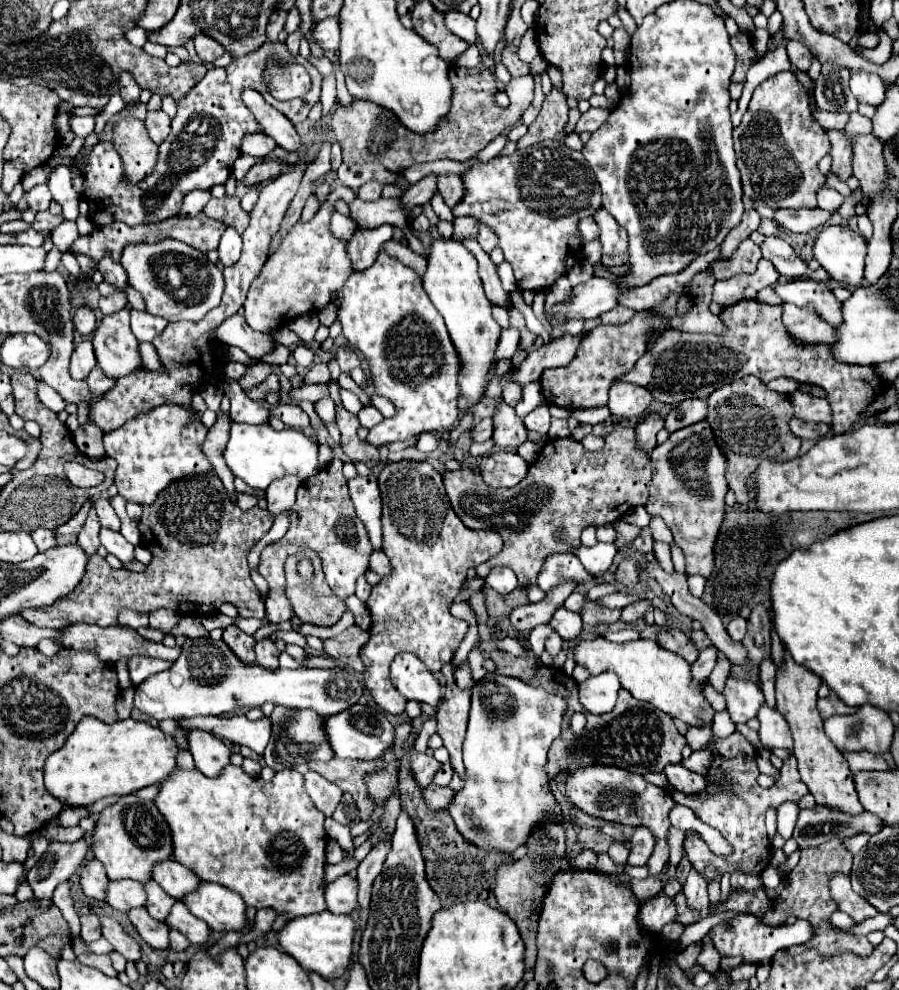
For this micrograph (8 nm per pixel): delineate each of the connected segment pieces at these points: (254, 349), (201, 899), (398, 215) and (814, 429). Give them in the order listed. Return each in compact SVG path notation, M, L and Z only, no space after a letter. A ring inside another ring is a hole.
M239 314L227 318L227 322L223 322L215 330L215 338L219 338L219 342L223 342L227 346L241 348L243 352L247 352L251 358L257 358L257 360L261 360L265 354L271 354L277 346L269 338L269 334L261 334L261 332L251 330L247 326L245 318Z
M201 882L197 892L189 894L183 904L215 932L245 932L249 924L247 904L241 894L235 894L219 884Z
M355 198L349 204L349 212L351 212L351 218L357 222L357 228L361 230L373 230L373 228L379 228L381 224L391 224L401 230L407 228L407 218L403 214L399 200L379 198L373 202L363 202Z
M791 418L789 426L791 426L791 432L793 432L797 438L807 438L807 440L819 440L819 438L823 438L823 436L829 432L829 426L827 426L827 424L803 422L803 420L799 420L799 418Z

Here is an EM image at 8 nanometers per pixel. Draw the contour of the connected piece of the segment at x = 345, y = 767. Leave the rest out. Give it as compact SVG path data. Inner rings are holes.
M333 758L331 762L311 762L309 764L309 768L313 772L321 774L329 782L333 782L339 788L353 794L363 822L369 820L369 816L375 808L375 800L371 798L369 790L365 786L365 776L379 772L385 766L387 764L383 760L365 762L365 760L343 760L343 758Z

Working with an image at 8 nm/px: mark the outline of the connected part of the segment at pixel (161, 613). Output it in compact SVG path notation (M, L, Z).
M157 610L151 614L151 628L157 628L161 632L169 632L171 628L177 626L179 622L179 614L171 612L171 610Z

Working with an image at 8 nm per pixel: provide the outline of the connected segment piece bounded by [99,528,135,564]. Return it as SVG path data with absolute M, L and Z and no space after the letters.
M101 528L99 530L99 540L101 544L105 546L105 550L113 556L117 556L123 564L131 562L135 556L133 556L133 544L129 544L121 532L115 532L115 530L107 530L107 528Z

